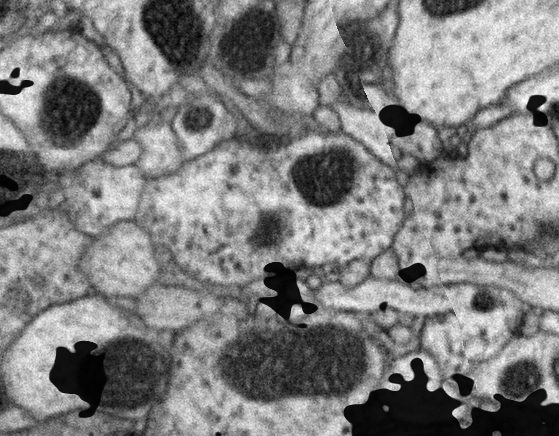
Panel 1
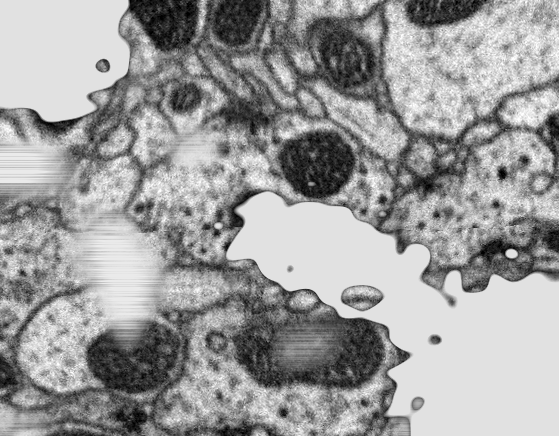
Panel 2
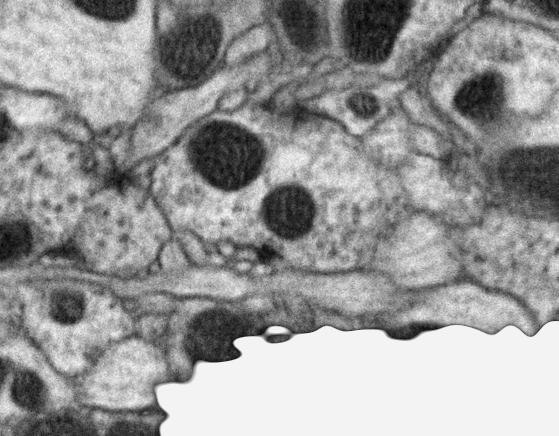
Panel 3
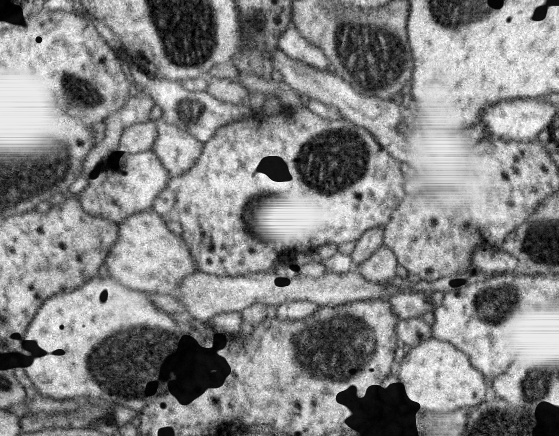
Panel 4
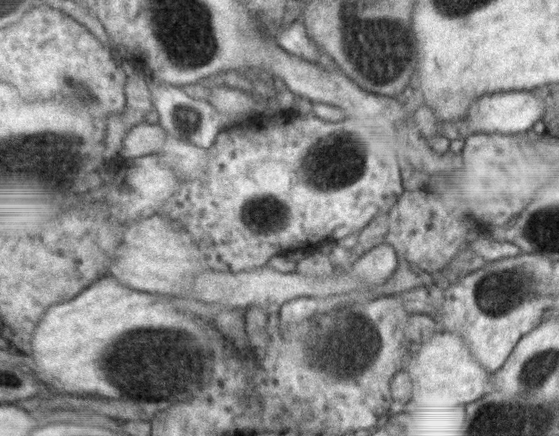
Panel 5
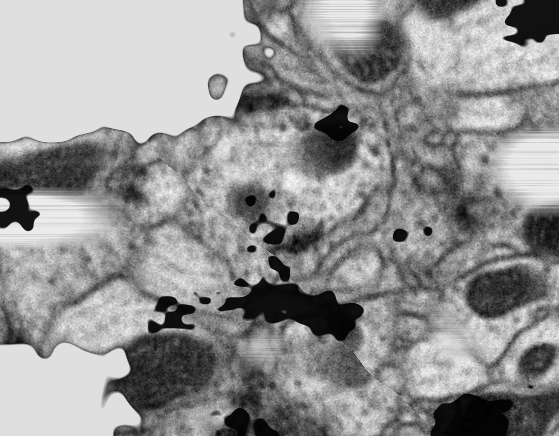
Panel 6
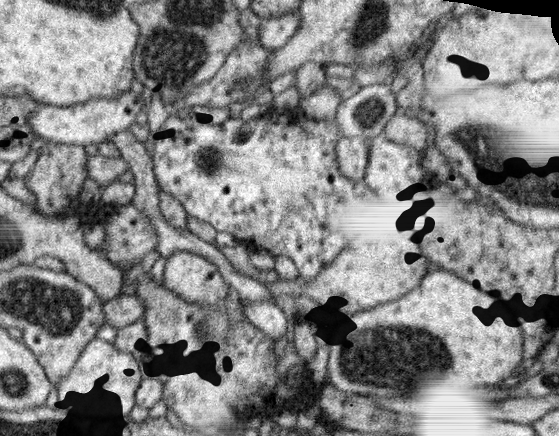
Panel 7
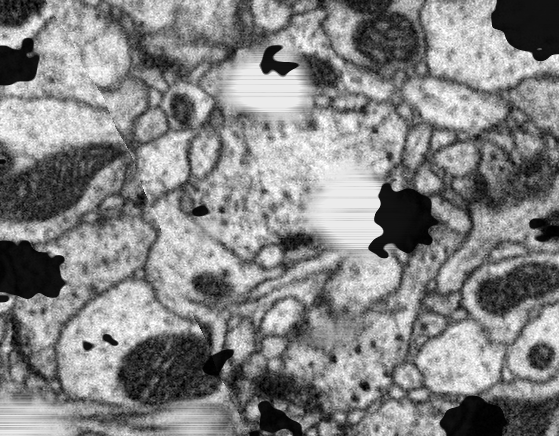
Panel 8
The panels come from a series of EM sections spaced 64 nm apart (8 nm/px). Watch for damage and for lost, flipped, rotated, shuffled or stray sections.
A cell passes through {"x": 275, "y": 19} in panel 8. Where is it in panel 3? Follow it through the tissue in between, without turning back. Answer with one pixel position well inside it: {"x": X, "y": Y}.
{"x": 257, "y": 39}

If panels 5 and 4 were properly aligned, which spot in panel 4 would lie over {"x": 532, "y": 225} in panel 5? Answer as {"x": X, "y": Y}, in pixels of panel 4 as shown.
{"x": 533, "y": 236}

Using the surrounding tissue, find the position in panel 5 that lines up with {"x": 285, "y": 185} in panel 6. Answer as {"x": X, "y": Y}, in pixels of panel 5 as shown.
{"x": 298, "y": 198}

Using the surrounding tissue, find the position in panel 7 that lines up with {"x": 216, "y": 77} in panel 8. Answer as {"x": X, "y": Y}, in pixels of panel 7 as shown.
{"x": 337, "y": 85}

